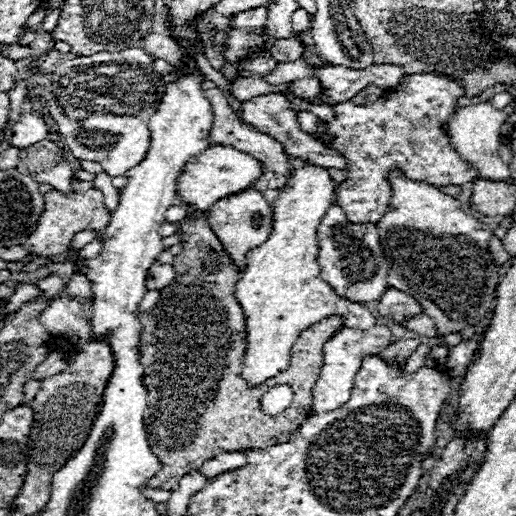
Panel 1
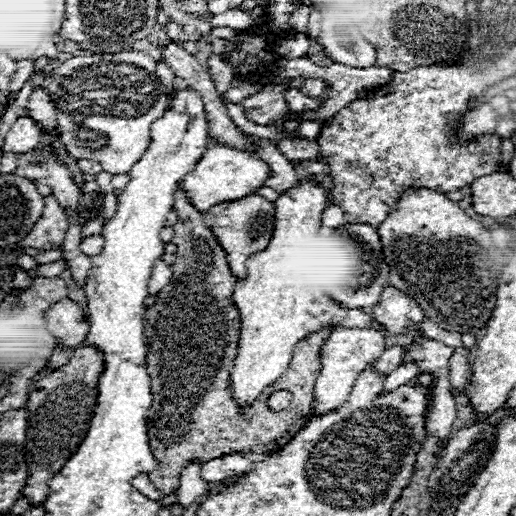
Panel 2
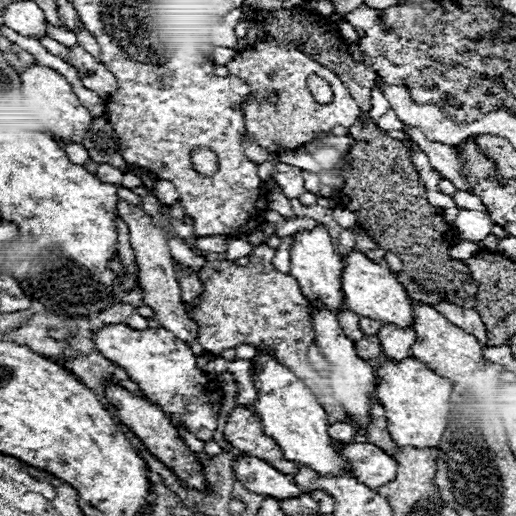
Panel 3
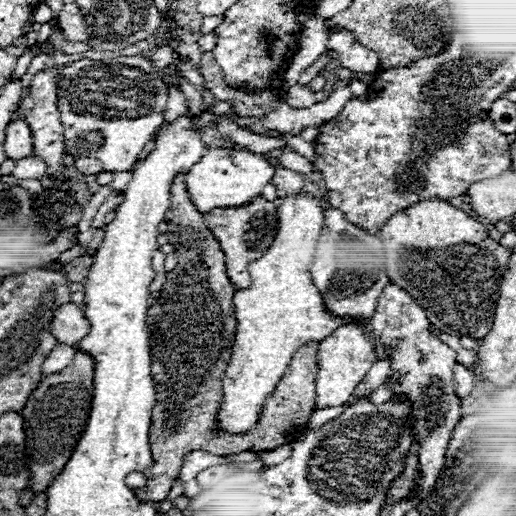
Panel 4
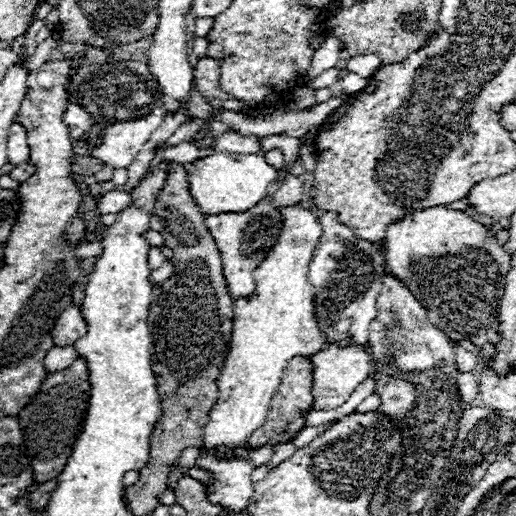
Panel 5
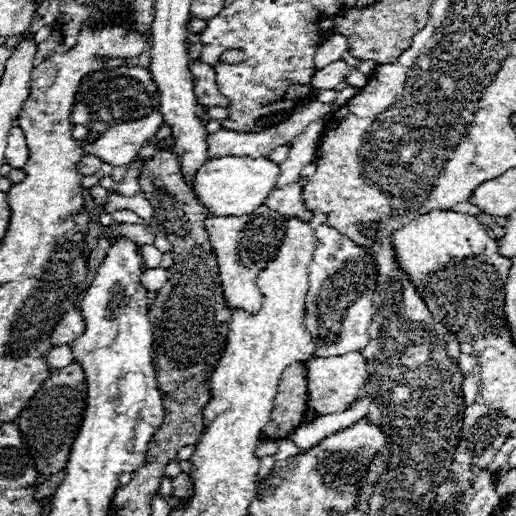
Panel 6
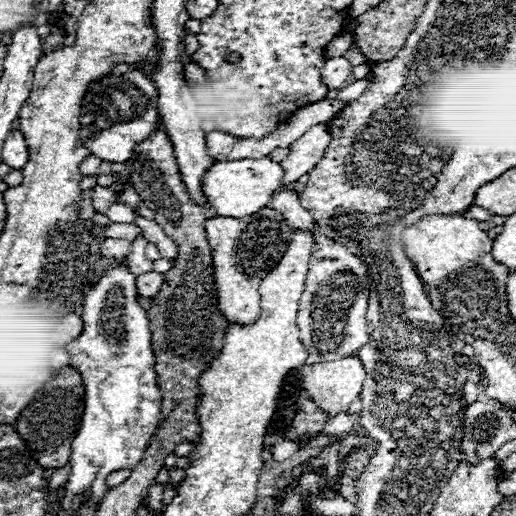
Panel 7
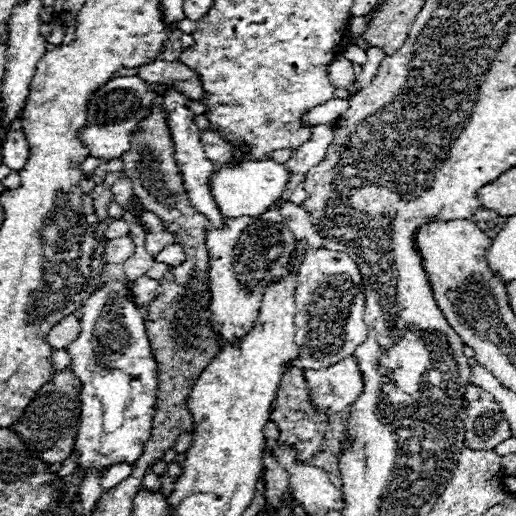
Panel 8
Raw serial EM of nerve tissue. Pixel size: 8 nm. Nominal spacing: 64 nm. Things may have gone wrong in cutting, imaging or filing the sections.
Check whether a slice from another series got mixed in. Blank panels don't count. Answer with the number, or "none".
3

